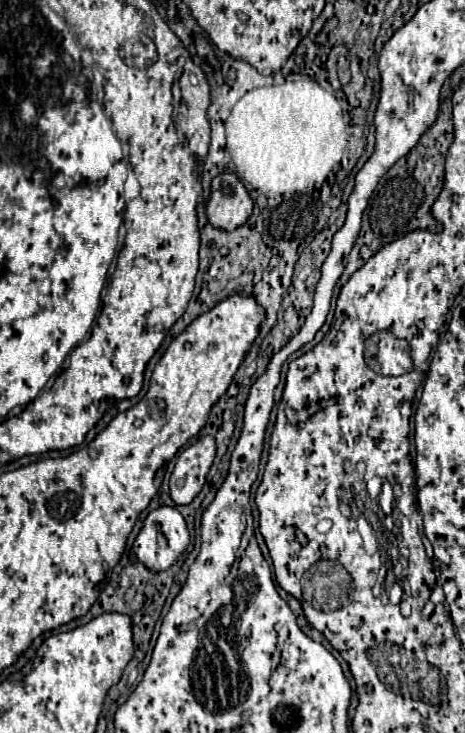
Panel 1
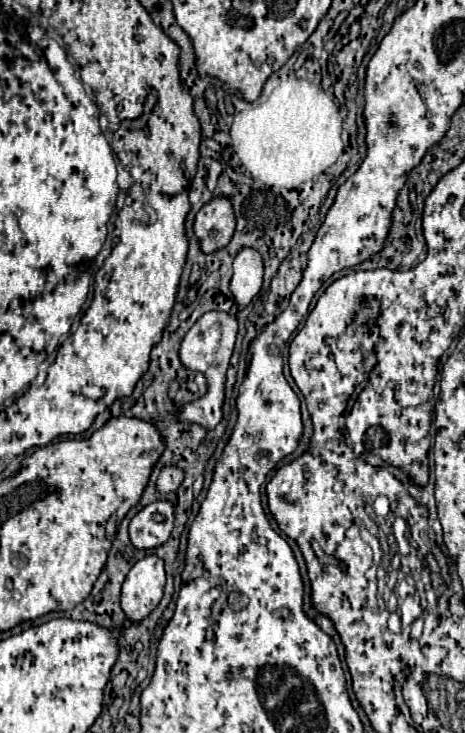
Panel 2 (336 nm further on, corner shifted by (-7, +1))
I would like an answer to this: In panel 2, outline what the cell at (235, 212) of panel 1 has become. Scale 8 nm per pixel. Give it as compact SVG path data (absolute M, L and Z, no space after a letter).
M212 198L200 208L194 218L194 234L204 254L212 254L224 248L236 228L232 204L226 198Z

